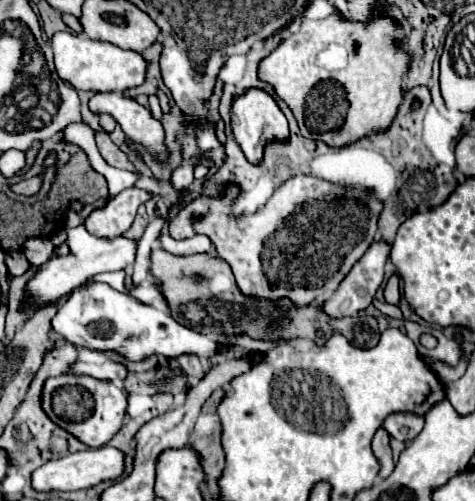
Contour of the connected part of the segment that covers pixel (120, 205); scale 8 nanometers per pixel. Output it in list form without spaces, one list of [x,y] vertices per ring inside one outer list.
[[[128,188],[120,192],[116,198],[112,198],[104,210],[92,212],[86,218],[84,228],[100,238],[116,238],[130,228],[138,206],[152,198],[154,196],[148,190]]]

